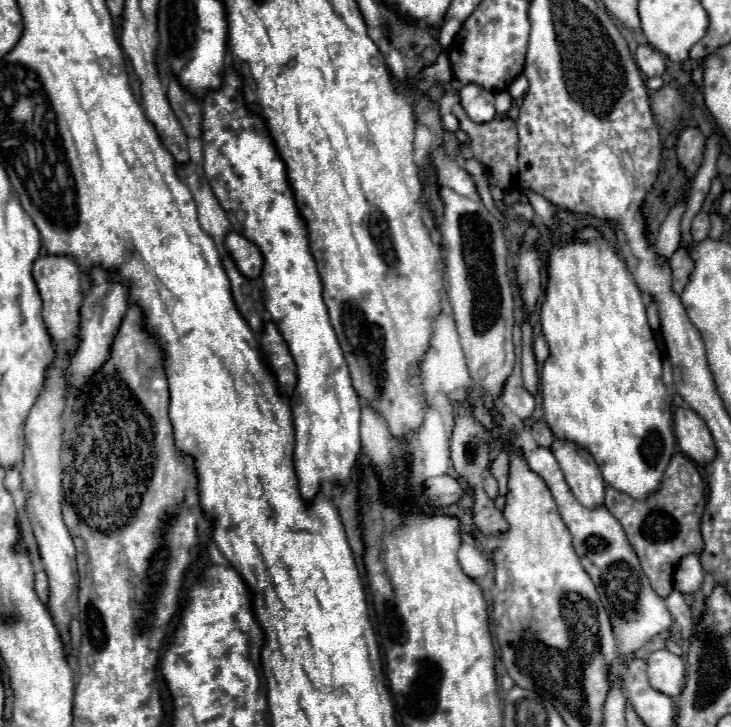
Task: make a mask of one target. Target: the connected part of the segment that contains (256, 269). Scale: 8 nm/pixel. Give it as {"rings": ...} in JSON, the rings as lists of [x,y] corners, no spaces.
{"rings":[[[228,233],[224,241],[224,249],[234,259],[234,265],[240,269],[240,273],[248,279],[258,279],[262,273],[262,255],[256,245],[252,245],[246,237],[240,233]]]}

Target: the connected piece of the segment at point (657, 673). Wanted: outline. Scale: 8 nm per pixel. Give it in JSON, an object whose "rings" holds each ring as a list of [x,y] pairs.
{"rings":[[[662,649],[648,657],[648,679],[656,691],[676,699],[684,689],[684,675],[686,665],[678,655]]]}

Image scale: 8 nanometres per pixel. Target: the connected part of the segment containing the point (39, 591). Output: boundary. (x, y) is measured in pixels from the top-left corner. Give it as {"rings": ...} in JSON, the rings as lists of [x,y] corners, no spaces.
{"rings":[[[42,569],[36,571],[36,577],[34,577],[34,589],[36,589],[36,595],[40,597],[40,601],[48,601],[48,579],[46,579],[46,573]]]}

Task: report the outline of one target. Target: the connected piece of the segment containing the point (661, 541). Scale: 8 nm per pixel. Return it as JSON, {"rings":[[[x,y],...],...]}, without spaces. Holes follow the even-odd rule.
{"rings":[[[684,453],[672,455],[664,471],[660,489],[654,491],[644,501],[632,499],[626,493],[606,487],[604,507],[608,507],[608,511],[622,523],[630,545],[640,557],[644,575],[650,579],[652,589],[660,597],[668,597],[668,593],[672,593],[672,573],[678,561],[688,553],[698,553],[698,555],[702,553],[704,541],[700,533],[700,517],[706,507],[706,497],[702,491],[704,491],[704,481],[698,473],[698,467],[694,465],[692,459],[684,457]],[[658,497],[668,497],[668,499],[660,501]]]}

